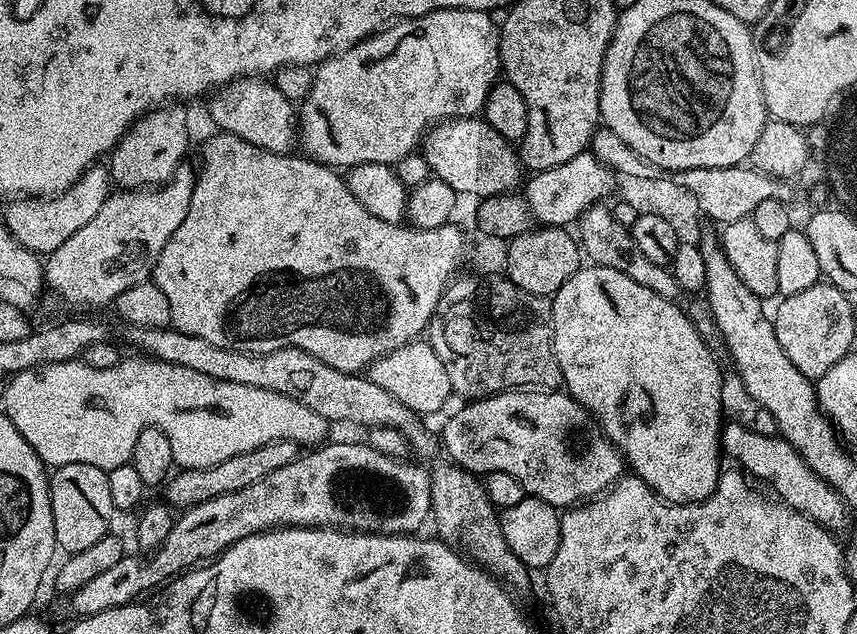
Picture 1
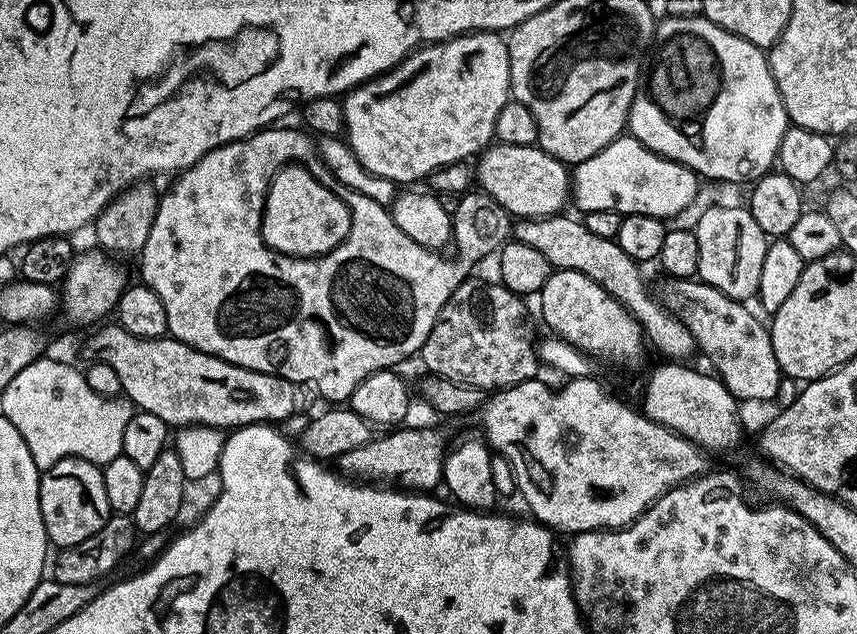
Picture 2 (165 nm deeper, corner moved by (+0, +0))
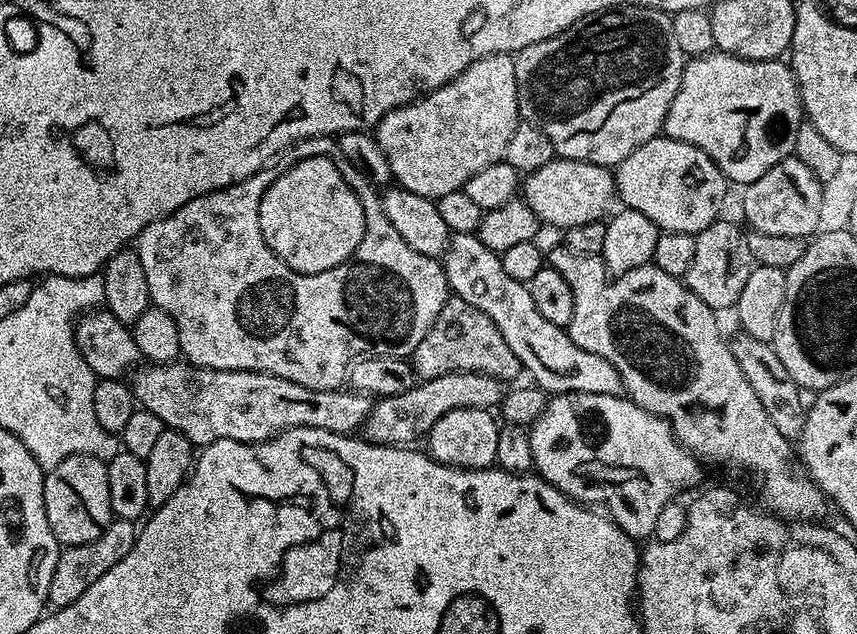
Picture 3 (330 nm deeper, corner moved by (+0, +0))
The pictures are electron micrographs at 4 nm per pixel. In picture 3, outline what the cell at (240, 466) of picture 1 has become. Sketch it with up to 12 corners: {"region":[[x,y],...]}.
{"region":[[442,374],[379,397],[362,436],[395,448],[423,441],[462,407],[499,409],[501,381]]}

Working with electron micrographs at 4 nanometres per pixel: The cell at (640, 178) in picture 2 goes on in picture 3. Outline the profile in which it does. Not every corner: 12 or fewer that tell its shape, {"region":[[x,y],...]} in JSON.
{"region":[[663,134],[615,165],[616,195],[665,232],[721,219],[729,181]]}

